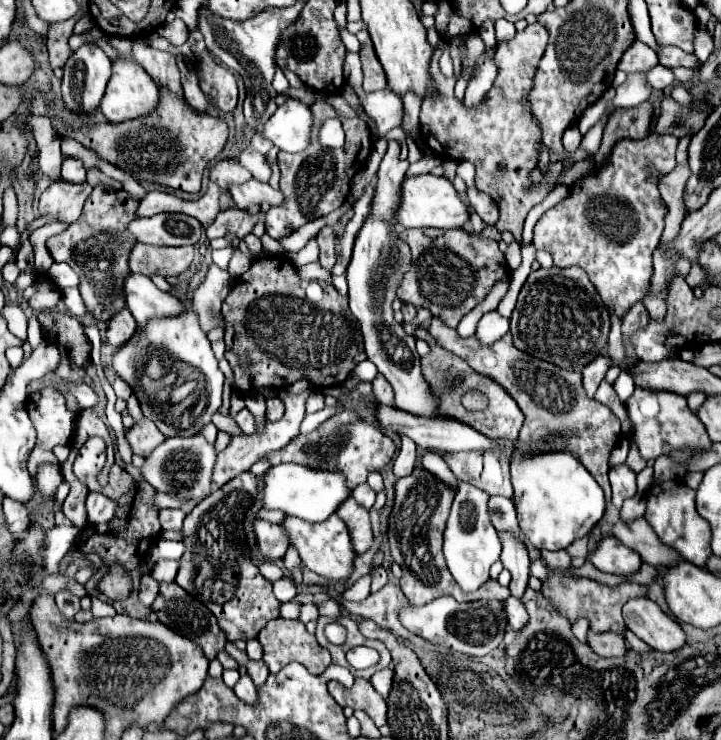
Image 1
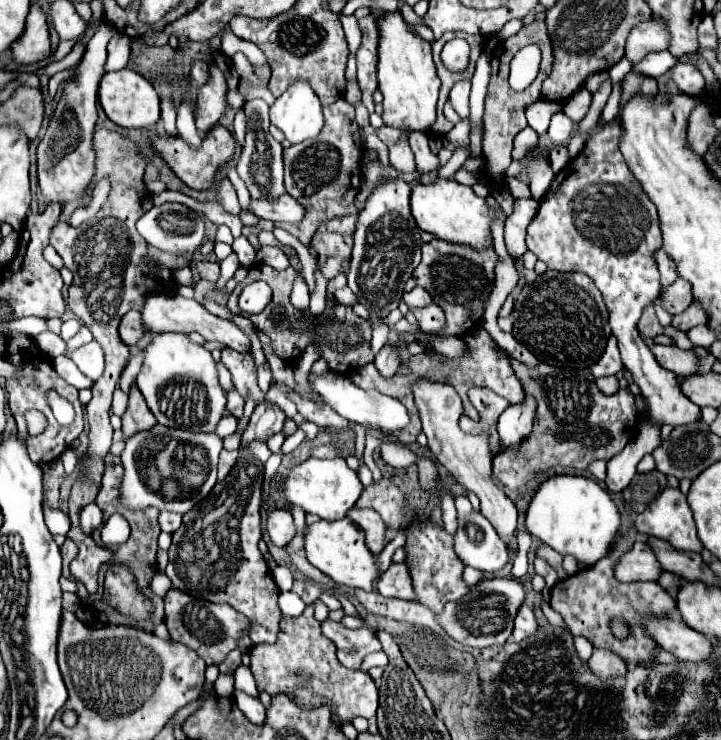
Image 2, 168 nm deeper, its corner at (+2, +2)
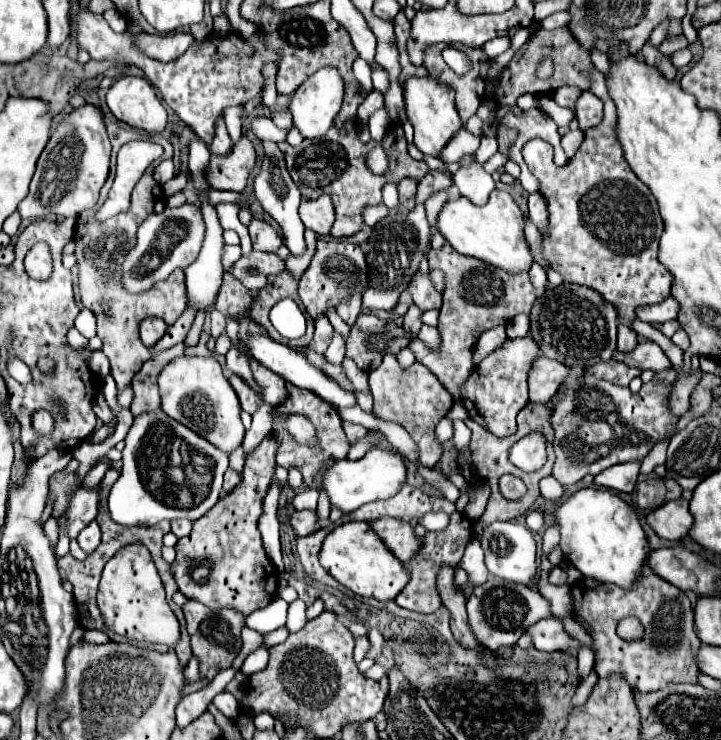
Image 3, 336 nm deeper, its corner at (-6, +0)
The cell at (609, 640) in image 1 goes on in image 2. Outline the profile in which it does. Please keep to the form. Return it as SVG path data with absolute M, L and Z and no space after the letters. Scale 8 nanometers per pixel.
M595 649L591 659L587 661L587 665L593 671L593 675L597 675L603 681L607 681L609 677L621 677L627 673L625 661L619 655L613 655L611 651Z

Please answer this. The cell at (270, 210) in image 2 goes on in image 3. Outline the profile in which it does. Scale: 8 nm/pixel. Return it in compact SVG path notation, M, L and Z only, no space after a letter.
M321 195L315 201L303 199L301 205L299 205L299 217L301 217L301 221L307 229L311 229L319 235L327 235L333 221L335 221L333 205L331 205L327 195Z

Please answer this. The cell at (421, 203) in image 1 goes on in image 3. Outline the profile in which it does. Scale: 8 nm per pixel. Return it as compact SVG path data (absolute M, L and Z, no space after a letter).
M493 189L485 205L473 205L467 197L447 201L437 215L437 231L447 239L447 243L461 255L477 257L495 267L503 267L509 273L529 271L533 257L527 249L523 235L521 209L507 191Z

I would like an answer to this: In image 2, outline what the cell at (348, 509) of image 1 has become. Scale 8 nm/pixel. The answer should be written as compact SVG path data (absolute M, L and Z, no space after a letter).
M353 509L349 511L349 515L367 535L367 547L369 551L373 551L373 555L379 555L385 547L385 523L381 519L381 515L373 509Z

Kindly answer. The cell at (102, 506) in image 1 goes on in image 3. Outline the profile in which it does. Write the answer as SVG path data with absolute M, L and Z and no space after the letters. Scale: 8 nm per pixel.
M91 521L91 523L89 523L89 525L79 533L77 541L79 541L79 545L81 545L83 551L93 553L95 547L99 545L99 541L101 541L101 529L99 529L97 521Z

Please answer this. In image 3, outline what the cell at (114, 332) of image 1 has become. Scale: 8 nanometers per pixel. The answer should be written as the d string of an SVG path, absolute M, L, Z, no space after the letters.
M147 317L145 321L141 321L141 341L145 347L153 347L167 331L167 325L161 321L161 319L155 319L155 317Z

